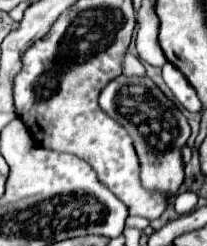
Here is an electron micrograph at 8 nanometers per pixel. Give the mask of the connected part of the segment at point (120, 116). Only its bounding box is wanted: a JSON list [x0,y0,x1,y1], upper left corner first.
[99,76,189,194]

